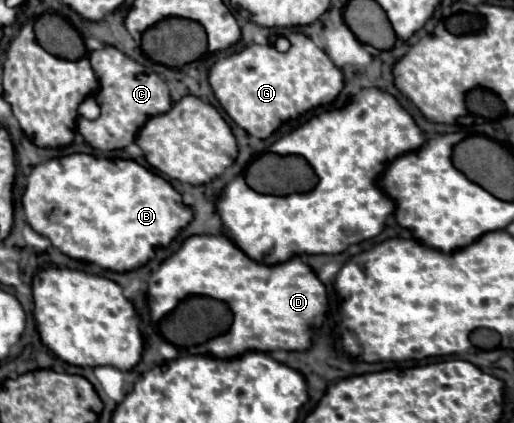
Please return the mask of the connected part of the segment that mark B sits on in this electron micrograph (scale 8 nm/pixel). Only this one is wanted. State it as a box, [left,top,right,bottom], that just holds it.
[23,153,193,271]

